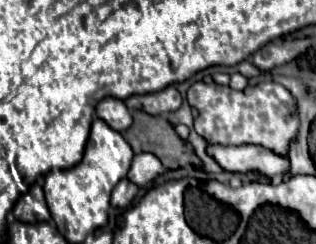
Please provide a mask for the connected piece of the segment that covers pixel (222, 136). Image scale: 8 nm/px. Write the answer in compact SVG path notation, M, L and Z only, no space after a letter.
M195 82L187 90L187 102L199 110L199 116L195 118L195 132L209 144L254 144L265 146L276 154L288 154L291 138L295 138L299 128L295 100L277 82L259 82L255 86L247 86L243 92L215 82Z

